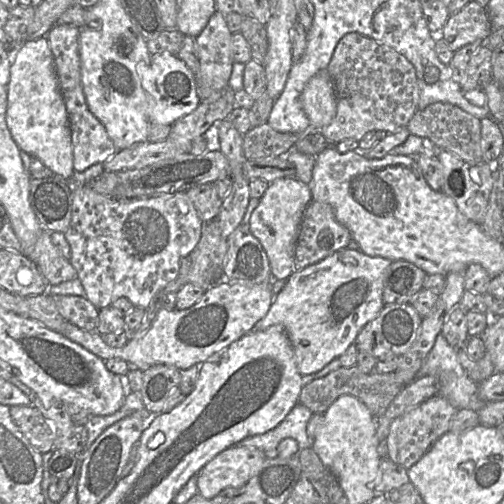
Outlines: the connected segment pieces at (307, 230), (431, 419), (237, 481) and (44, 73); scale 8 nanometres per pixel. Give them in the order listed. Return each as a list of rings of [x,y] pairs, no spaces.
[[[312,200],[302,219],[294,254],[294,270],[302,270],[349,247],[351,241],[349,230],[337,221],[333,208],[327,203]]]
[[[434,395],[416,407],[394,419],[386,437],[388,457],[396,464],[409,469],[443,434],[449,431],[449,422],[456,413],[454,408],[444,397]]]
[[[254,447],[225,449],[197,473],[198,493],[211,499],[224,489],[243,486],[266,457],[267,454]]]
[[[47,37],[25,42],[17,53],[16,60],[10,70],[6,123],[20,150],[39,159],[45,167],[63,179],[70,179],[73,176],[70,122],[56,72],[54,56]]]

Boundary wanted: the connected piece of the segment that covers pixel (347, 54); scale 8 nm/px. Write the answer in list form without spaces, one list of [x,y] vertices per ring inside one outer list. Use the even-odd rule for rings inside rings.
[[[357,32],[348,33],[338,42],[327,71],[337,97],[334,119],[320,130],[330,144],[344,139],[359,141],[372,130],[395,132],[406,127],[418,110],[420,97],[414,66],[395,49]]]

